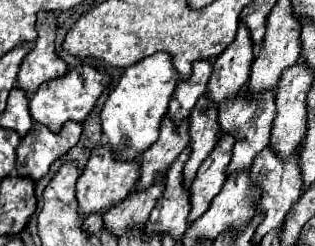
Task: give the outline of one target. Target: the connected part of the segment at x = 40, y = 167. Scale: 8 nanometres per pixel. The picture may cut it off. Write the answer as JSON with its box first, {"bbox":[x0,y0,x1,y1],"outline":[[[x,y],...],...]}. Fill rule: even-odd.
{"bbox":[17,121,81,181],"outline":[[[67,121],[61,133],[53,133],[51,129],[45,129],[45,125],[35,123],[17,147],[17,175],[39,181],[47,175],[49,165],[65,155],[79,141],[79,137],[81,123],[75,121]]]}

